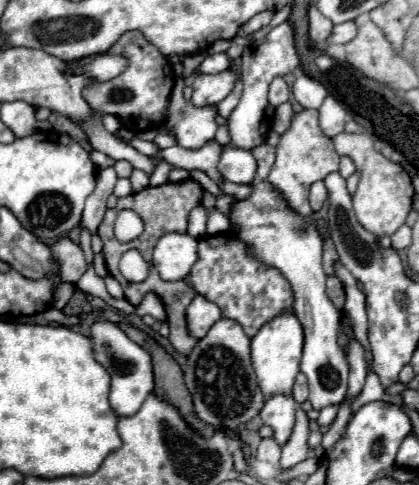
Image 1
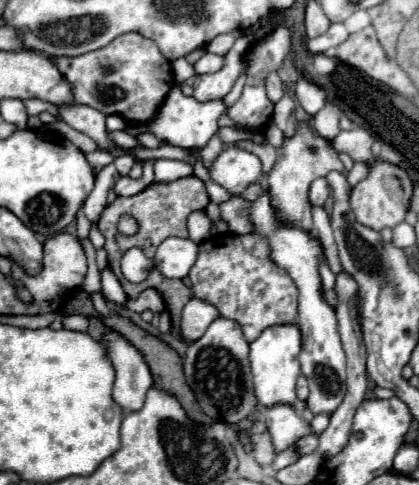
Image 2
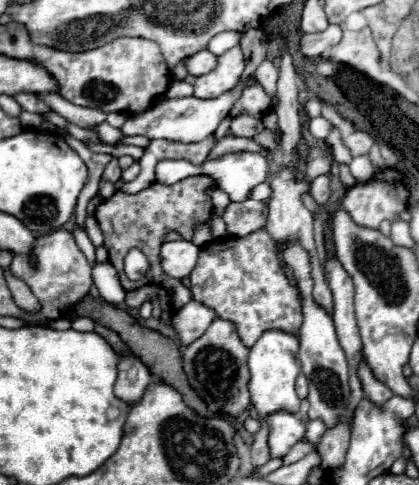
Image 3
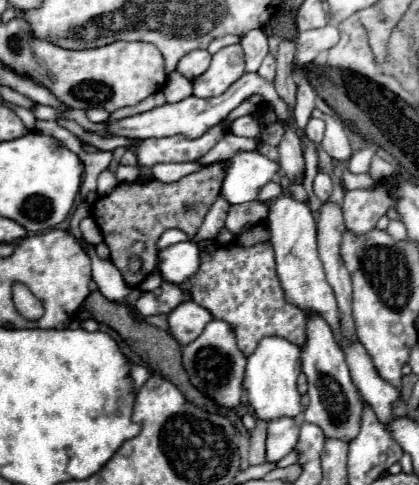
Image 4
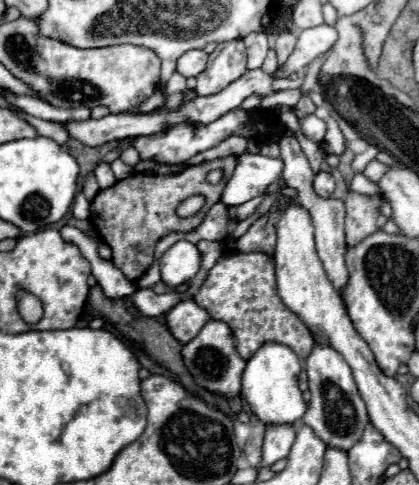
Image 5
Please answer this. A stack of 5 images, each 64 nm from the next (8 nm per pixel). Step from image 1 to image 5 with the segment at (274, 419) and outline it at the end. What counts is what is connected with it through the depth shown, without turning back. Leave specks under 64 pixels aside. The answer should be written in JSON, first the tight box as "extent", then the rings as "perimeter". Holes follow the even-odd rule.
{"extent":[260,424,296,466],"perimeter":[[[290,424],[268,426],[264,436],[260,466],[272,466],[276,460],[286,458],[294,444],[294,438],[296,438],[296,432],[294,432],[294,426]]]}

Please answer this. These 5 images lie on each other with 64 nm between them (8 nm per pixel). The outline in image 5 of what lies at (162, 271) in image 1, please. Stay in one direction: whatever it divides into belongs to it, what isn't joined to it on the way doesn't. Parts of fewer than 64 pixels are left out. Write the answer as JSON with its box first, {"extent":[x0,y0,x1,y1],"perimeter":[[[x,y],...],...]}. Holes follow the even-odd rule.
{"extent":[160,240,200,288],"perimeter":[[[178,240],[160,258],[162,282],[170,288],[190,282],[196,276],[198,268],[200,268],[200,252],[188,240]]]}

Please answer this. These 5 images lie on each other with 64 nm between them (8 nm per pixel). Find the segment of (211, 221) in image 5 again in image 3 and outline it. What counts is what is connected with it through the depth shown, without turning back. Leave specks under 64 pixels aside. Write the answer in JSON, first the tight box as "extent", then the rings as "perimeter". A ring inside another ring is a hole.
{"extent":[210,188,230,216],"perimeter":[[[214,188],[214,190],[210,190],[210,196],[212,196],[212,202],[214,202],[214,214],[216,216],[222,216],[224,210],[226,210],[226,206],[230,204],[228,194],[222,192],[220,188]]]}

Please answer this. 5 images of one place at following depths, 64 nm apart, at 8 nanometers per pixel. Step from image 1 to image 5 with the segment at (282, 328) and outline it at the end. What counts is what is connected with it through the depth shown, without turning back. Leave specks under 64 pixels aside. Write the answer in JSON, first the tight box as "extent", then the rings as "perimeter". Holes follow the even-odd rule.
{"extent":[242,344,308,426],"perimeter":[[[264,344],[248,362],[242,376],[242,396],[252,414],[266,426],[270,424],[296,424],[308,410],[306,400],[298,388],[298,374],[302,360],[284,344]]]}

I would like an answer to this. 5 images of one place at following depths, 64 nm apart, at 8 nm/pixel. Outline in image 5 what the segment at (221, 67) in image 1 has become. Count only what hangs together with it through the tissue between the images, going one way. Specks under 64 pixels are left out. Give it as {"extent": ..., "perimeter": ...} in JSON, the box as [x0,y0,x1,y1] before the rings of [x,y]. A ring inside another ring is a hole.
{"extent":[176,50,208,78],"perimeter":[[[188,50],[178,58],[176,70],[186,78],[198,76],[206,68],[206,60],[208,60],[208,54],[204,50]]]}

